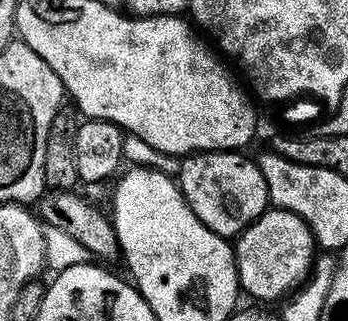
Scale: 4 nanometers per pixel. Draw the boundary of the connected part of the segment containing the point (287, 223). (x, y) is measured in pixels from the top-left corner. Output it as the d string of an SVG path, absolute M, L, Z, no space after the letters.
M271 207L249 224L233 241L232 247L238 287L254 302L281 301L289 297L306 283L316 259L315 238L309 226L297 214L278 207Z

